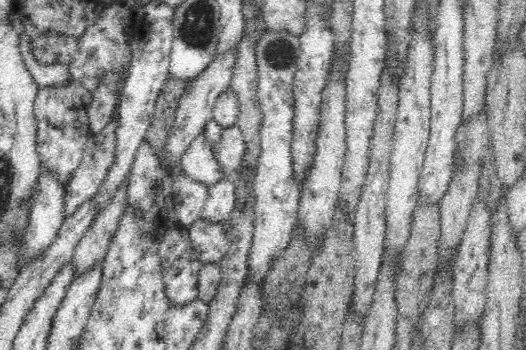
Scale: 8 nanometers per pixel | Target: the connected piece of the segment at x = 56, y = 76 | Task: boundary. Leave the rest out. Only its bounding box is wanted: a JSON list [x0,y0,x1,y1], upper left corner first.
[19,34,72,88]

